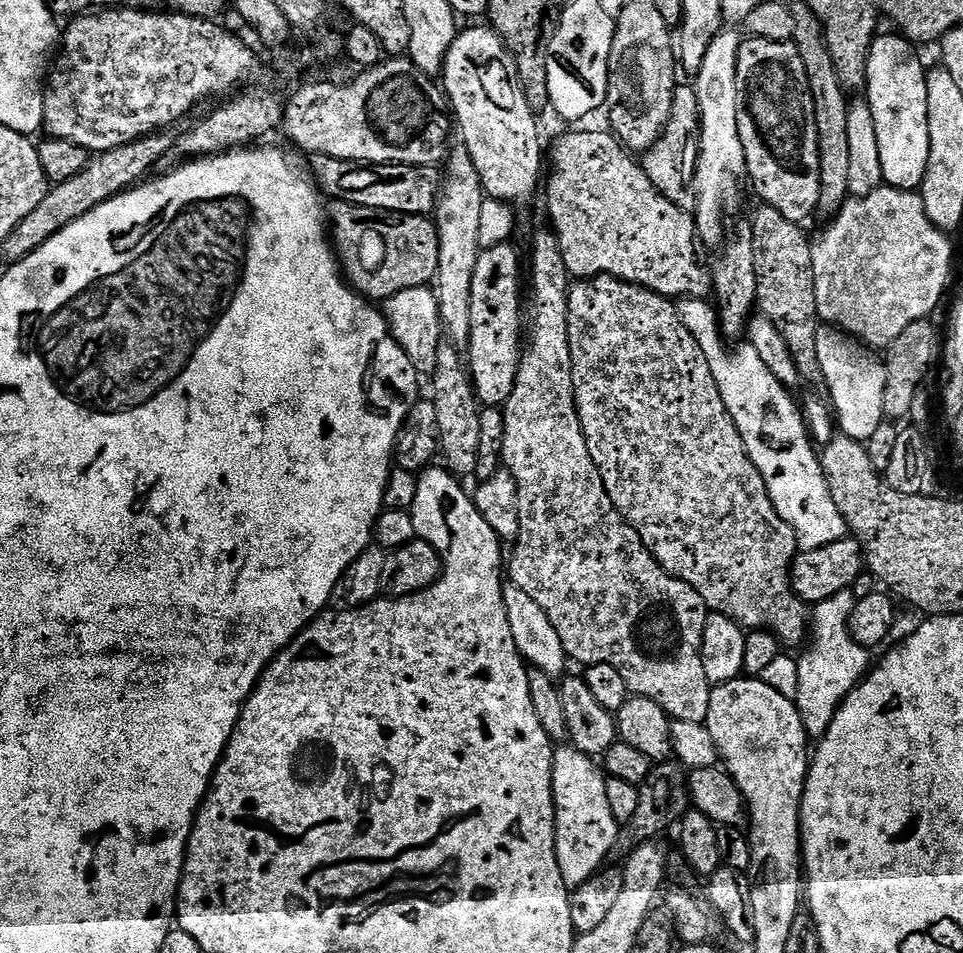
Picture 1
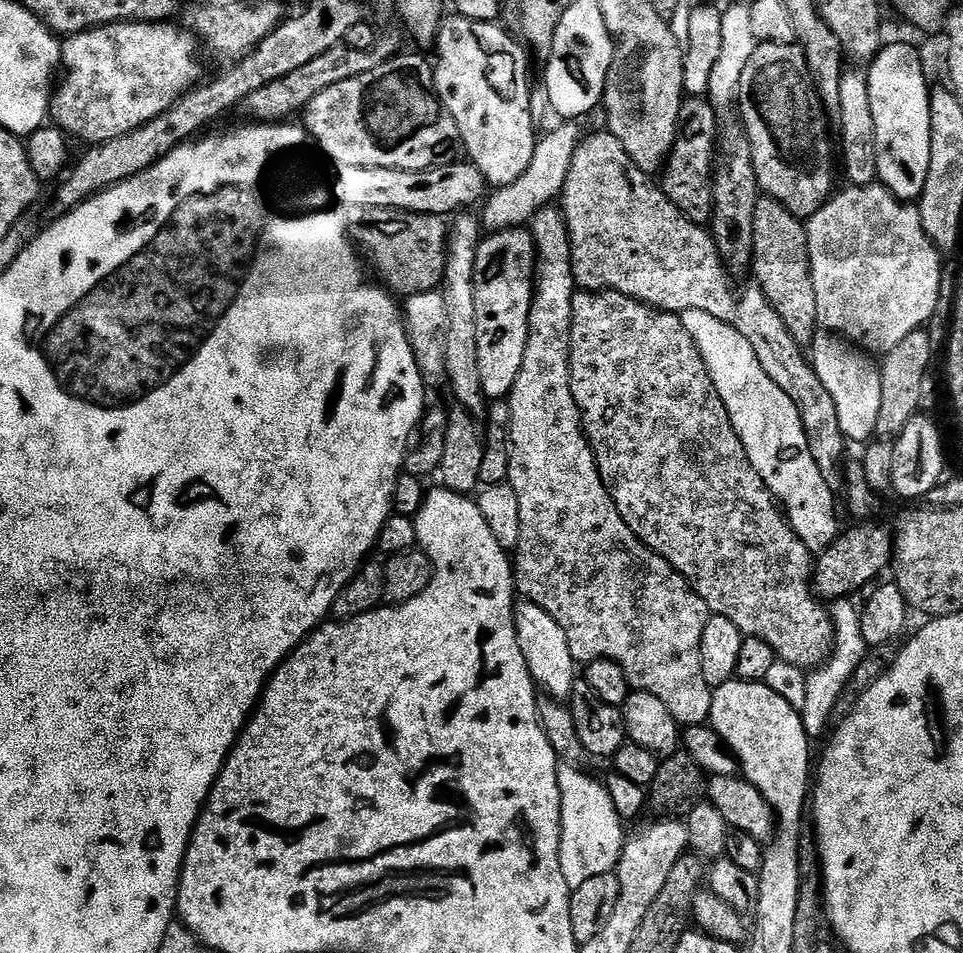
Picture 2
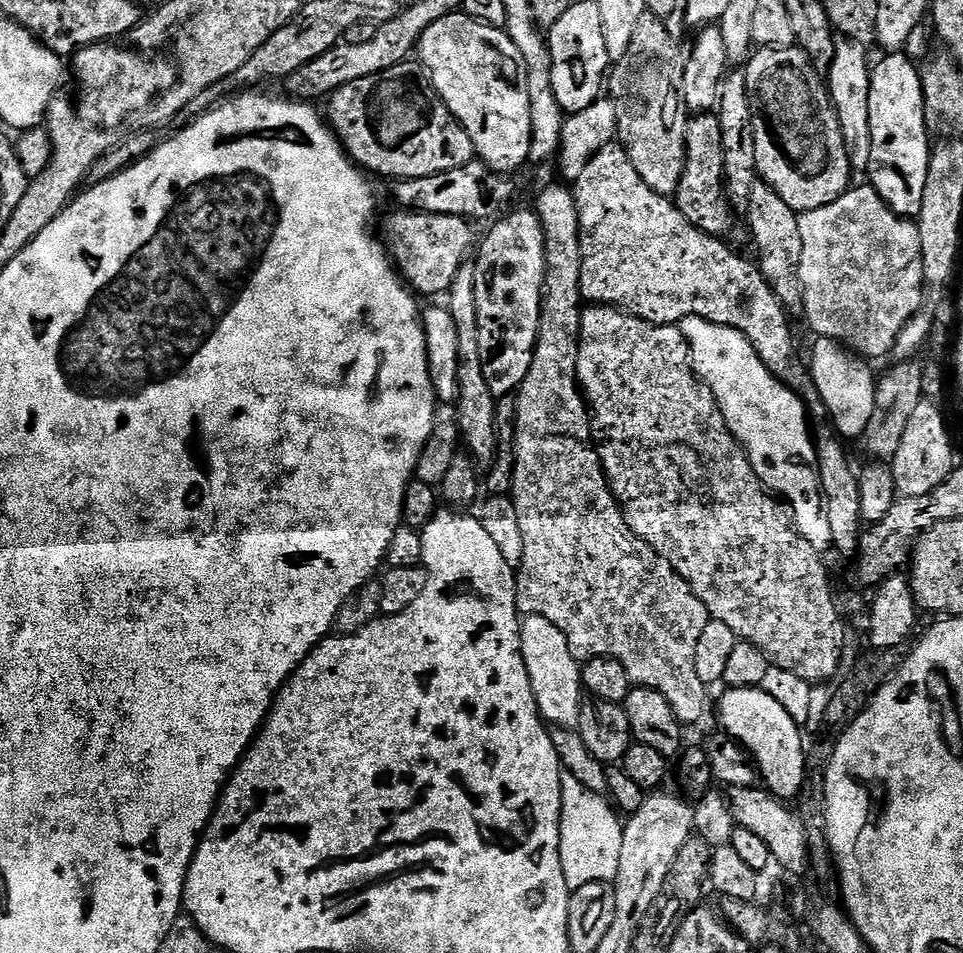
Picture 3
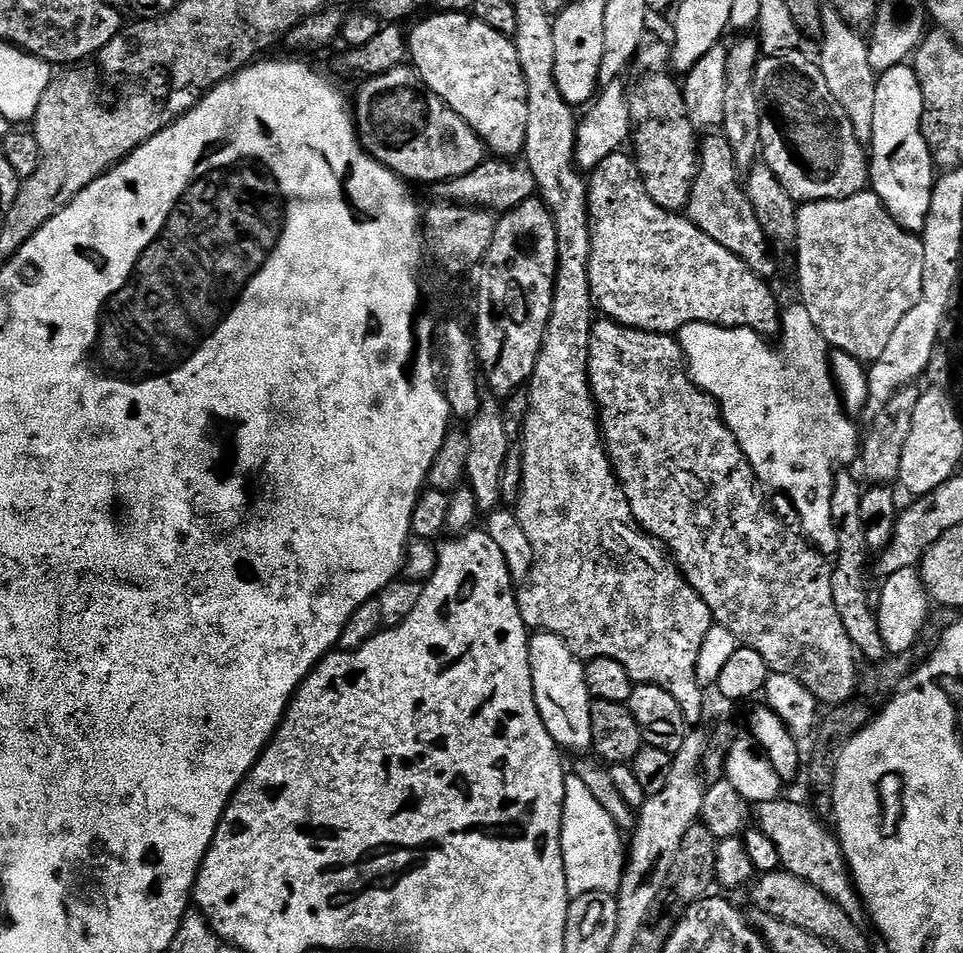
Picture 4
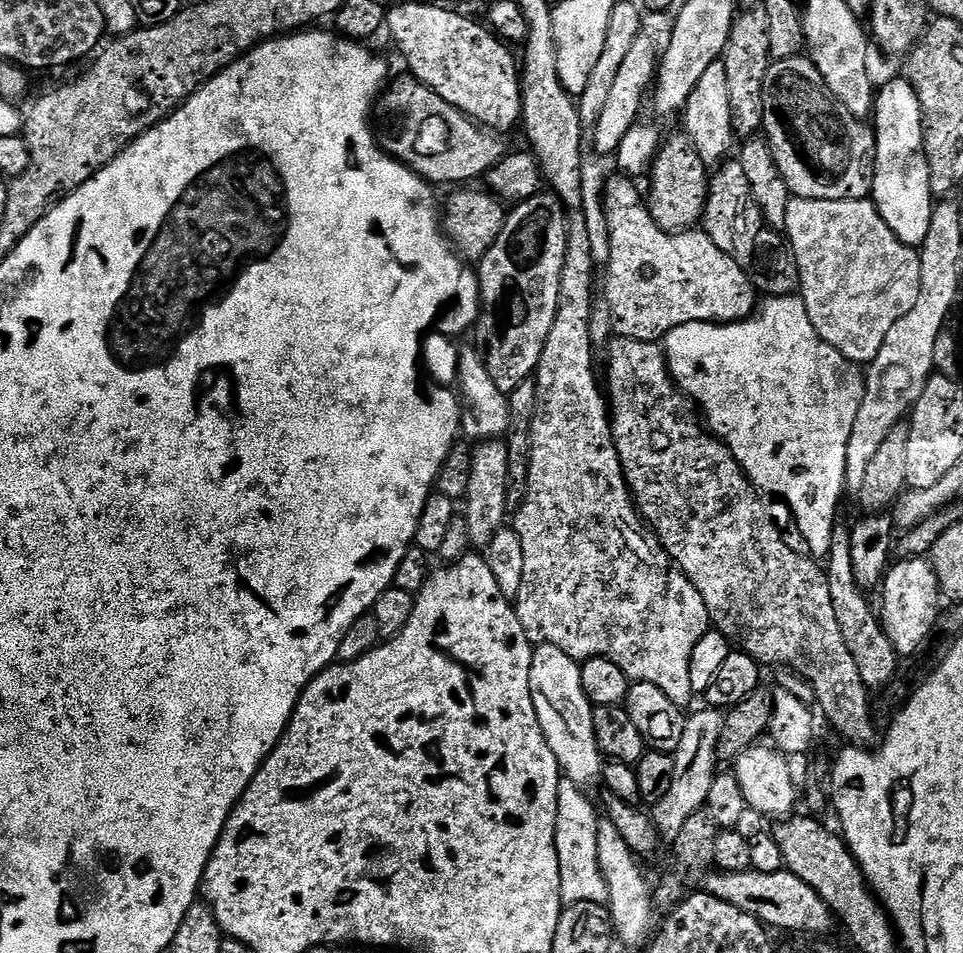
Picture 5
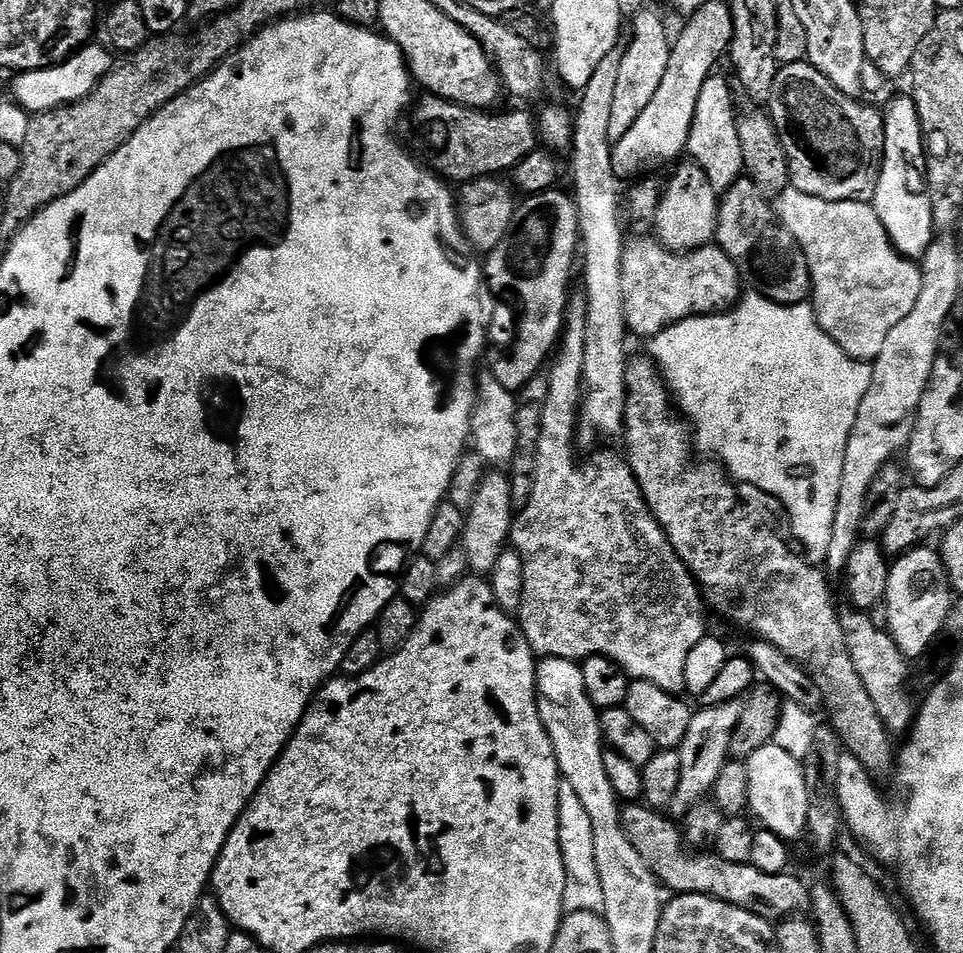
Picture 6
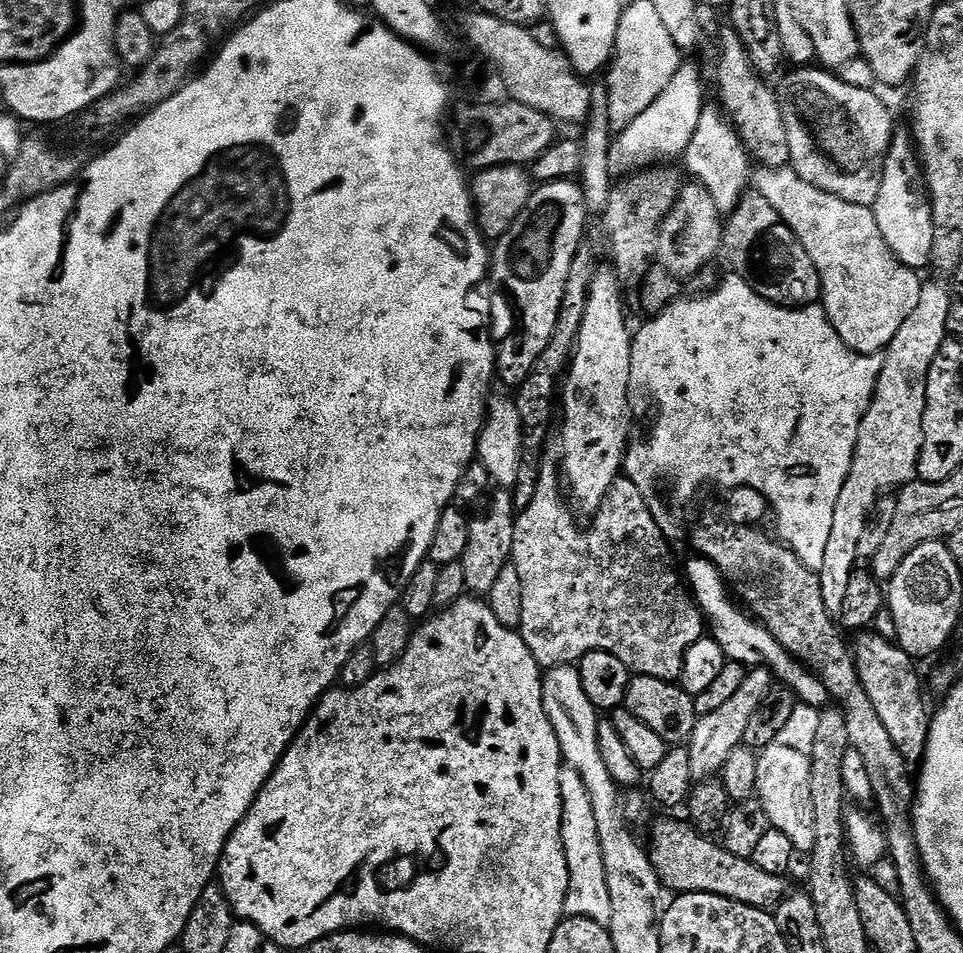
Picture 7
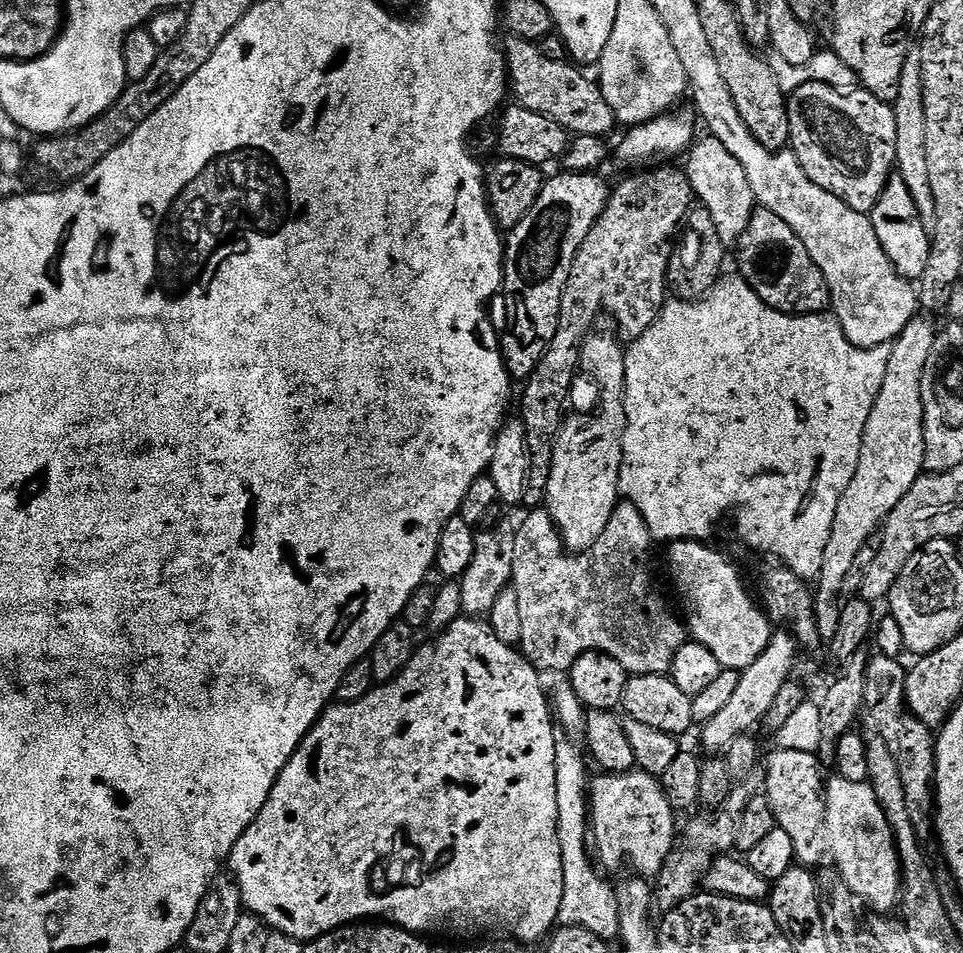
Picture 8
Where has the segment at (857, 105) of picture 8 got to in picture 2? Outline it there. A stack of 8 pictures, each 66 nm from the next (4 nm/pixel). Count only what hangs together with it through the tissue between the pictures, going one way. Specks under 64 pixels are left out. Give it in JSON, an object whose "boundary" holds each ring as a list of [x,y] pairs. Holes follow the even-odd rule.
{"boundary":[[[757,43],[750,62],[746,62],[746,70],[742,70],[739,108],[739,119],[750,138],[752,165],[754,174],[758,174],[761,193],[786,206],[798,219],[807,221],[834,195],[834,136],[828,133],[830,117],[818,98],[818,90],[814,90],[799,44]]]}

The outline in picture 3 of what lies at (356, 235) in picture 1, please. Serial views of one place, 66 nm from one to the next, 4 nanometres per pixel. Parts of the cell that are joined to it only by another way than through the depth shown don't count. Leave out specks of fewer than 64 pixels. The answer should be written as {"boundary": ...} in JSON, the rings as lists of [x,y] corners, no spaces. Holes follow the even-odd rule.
{"boundary":[[[396,210],[384,224],[382,240],[405,285],[421,297],[436,296],[439,292],[440,295],[447,293],[454,274],[458,274],[460,267],[473,255],[478,232],[476,236],[471,227],[475,228],[462,216]]]}

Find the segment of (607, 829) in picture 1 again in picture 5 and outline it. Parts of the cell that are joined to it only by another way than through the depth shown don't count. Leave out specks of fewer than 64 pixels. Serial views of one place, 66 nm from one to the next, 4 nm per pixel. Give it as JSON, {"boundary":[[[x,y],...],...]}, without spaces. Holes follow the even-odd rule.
{"boundary":[[[567,778],[561,779],[558,786],[556,849],[560,867],[560,899],[565,905],[574,902],[608,904],[607,882],[598,860],[598,826],[601,817],[598,815],[597,805],[595,808],[584,792],[587,791],[581,785]]]}

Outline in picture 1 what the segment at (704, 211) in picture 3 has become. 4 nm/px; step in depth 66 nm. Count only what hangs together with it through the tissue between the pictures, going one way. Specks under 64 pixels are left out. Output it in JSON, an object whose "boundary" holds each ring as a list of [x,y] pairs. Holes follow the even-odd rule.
{"boundary":[[[677,87],[672,114],[654,146],[643,153],[642,167],[650,182],[683,212],[695,213],[696,163],[700,157],[700,103],[695,87]]]}

